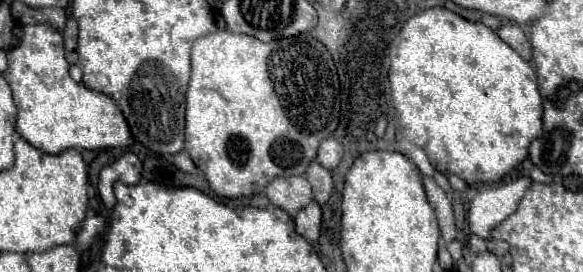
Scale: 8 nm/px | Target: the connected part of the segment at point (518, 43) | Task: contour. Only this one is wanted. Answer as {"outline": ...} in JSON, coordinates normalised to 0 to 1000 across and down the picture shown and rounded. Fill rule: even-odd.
{"outline":[[[861,92],[851,121],[854,121],[854,136],[858,136],[864,158],[871,158],[895,217],[902,217],[902,224],[913,217],[909,158],[906,158],[899,114],[895,114],[889,92]]]}

